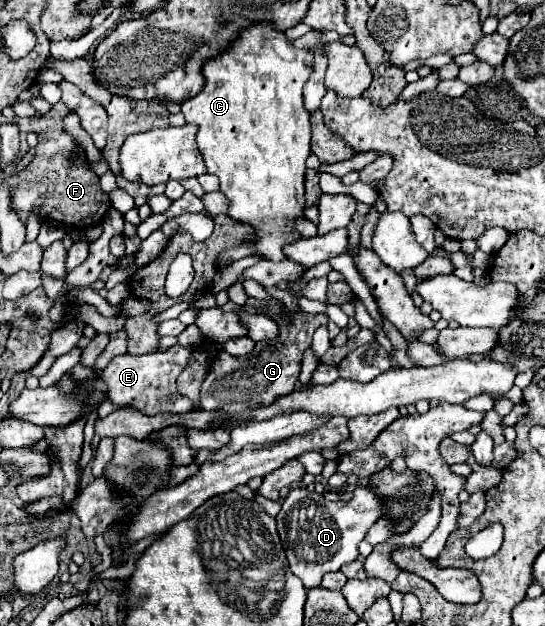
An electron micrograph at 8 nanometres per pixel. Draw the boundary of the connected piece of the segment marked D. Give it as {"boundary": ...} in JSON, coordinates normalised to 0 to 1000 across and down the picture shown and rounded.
{"boundary":[[[560,780],[534,783],[508,821],[508,847],[534,914],[552,923],[560,939],[578,939],[589,933],[596,914],[618,914],[629,901],[655,895],[659,869],[673,847],[695,831],[699,815],[699,799],[677,789],[673,780],[651,780],[640,802],[604,802],[589,789],[563,786]]]}

